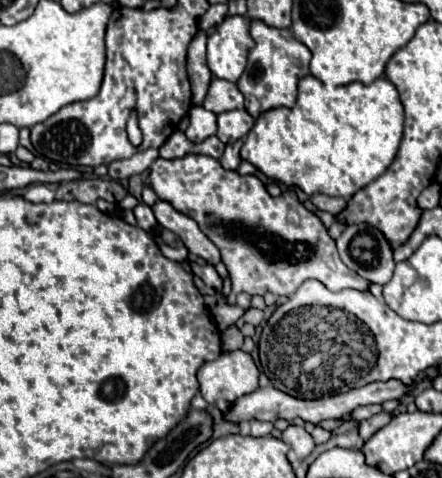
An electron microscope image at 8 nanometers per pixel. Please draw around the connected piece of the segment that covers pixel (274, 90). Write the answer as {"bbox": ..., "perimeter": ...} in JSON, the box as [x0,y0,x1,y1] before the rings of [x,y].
{"bbox":[238,20,310,116],"perimeter":[[[252,20],[250,34],[256,42],[256,46],[248,54],[248,66],[244,74],[238,80],[238,88],[244,94],[246,100],[256,98],[260,102],[258,116],[272,110],[272,108],[294,108],[296,104],[296,86],[298,80],[308,76],[308,62],[310,62],[310,50],[298,42],[290,30],[276,30],[266,26],[260,20]]]}

